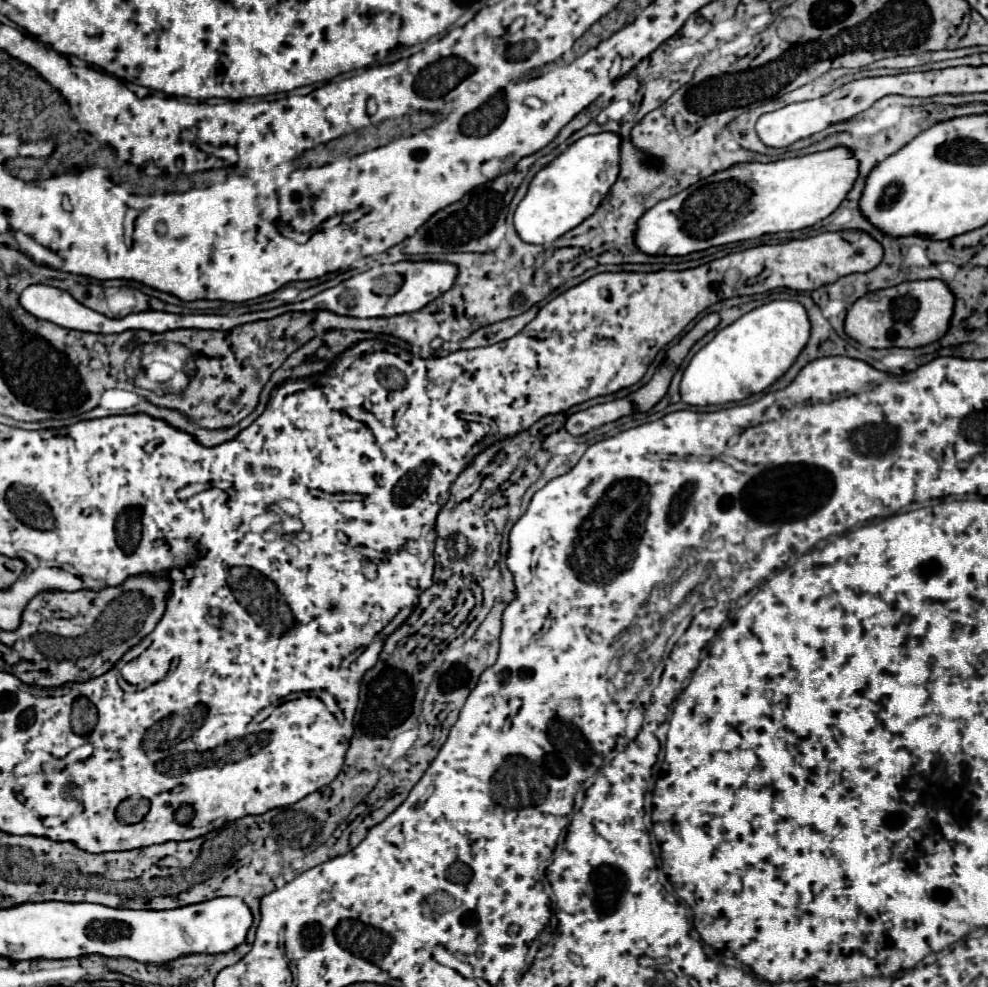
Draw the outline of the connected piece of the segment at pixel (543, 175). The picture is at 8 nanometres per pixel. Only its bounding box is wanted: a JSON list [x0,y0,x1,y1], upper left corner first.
[515,131,621,245]

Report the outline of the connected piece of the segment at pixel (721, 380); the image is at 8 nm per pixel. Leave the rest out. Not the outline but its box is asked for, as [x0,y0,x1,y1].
[681,301,811,405]

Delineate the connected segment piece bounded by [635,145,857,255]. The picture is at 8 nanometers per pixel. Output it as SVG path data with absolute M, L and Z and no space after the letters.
M845 145L803 157L781 159L775 163L739 163L695 185L703 187L703 201L691 201L689 197L701 195L691 195L691 189L685 189L651 207L637 223L635 245L647 255L689 255L693 251L703 251L725 243L755 239L765 233L805 229L829 217L841 205L841 201L845 201L845 195L849 193L849 187L853 187L855 179L857 159L853 159L853 151L849 151Z

